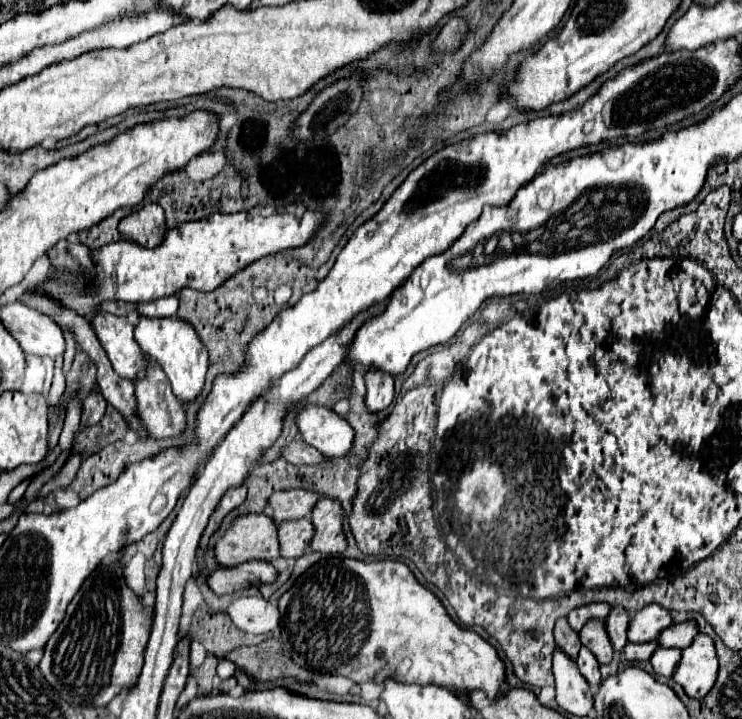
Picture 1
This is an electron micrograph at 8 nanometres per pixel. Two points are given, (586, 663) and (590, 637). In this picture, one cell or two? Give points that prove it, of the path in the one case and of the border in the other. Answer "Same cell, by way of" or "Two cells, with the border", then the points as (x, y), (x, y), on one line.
Two cells, with the border (582, 647), (589, 648), (590, 652), (595, 656), (595, 659), (598, 660), (598, 662), (601, 665)

